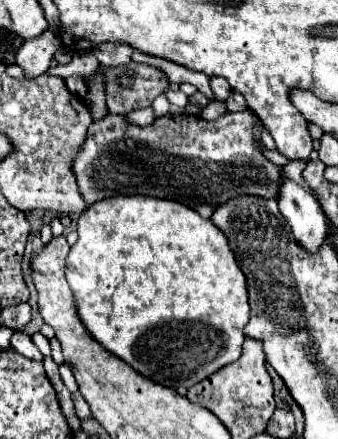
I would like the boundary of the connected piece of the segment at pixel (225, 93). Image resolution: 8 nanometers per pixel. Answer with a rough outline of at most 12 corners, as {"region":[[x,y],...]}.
{"region":[[211,77],[211,89],[219,101],[231,95],[223,77]]}

